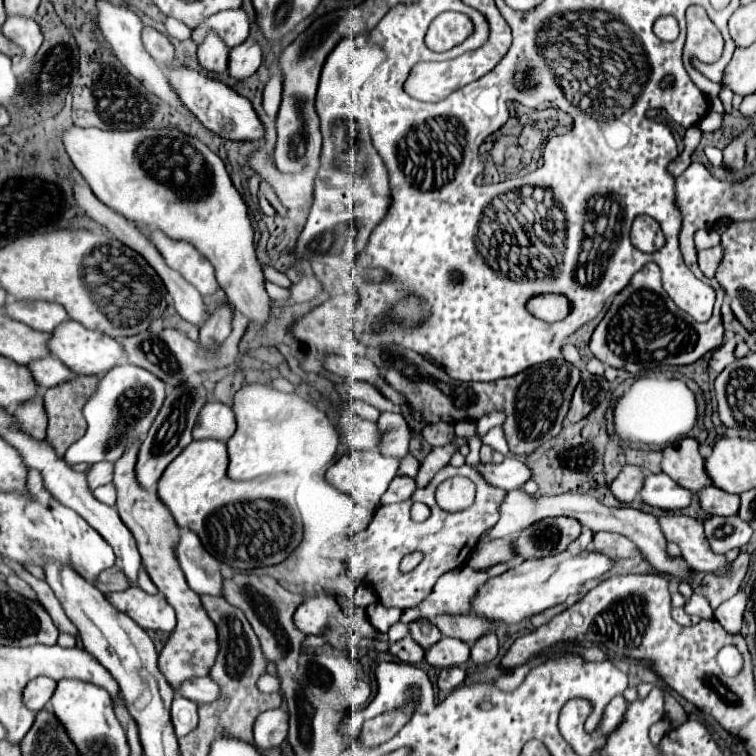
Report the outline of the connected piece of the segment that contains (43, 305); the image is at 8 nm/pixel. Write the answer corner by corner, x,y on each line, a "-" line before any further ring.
12,301
6,305
6,313
16,321
30,325
32,329
52,333
60,323
68,319
68,313
58,303
46,301

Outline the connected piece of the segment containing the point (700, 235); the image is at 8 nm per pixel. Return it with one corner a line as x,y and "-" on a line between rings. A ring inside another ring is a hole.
700,229
694,239
696,239
696,249
708,249
720,245
720,235
714,229

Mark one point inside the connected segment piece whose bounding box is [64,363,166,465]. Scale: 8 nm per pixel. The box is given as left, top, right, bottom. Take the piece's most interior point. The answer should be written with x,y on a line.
119,414

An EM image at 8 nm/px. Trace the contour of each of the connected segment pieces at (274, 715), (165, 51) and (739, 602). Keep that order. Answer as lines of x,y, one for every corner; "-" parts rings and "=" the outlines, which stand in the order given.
282,709
266,711
254,723
254,745
266,753
272,747
278,747
288,735
288,715
=
144,29
142,31
142,41
146,45
146,51
158,61
168,65
174,59
174,47
168,43
168,37
162,33
156,33
154,29
=
740,589
732,599
724,601
714,611
714,619
718,619
720,625
724,625
726,629
736,629
742,623
742,611
745,611
747,602
748,594

